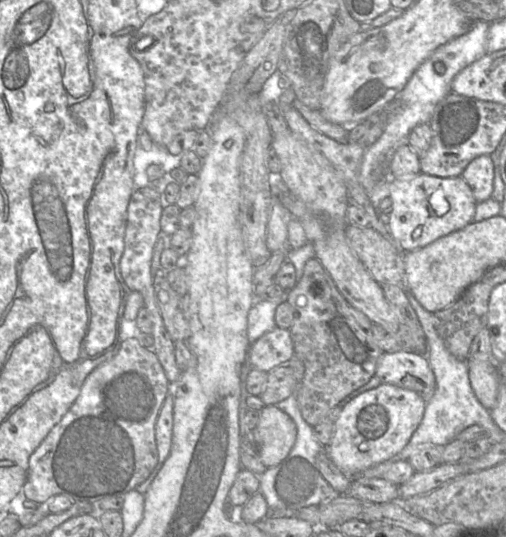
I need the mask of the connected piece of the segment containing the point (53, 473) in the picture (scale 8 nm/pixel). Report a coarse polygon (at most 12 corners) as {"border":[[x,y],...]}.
{"border":[[136,338],[30,456],[25,497],[99,503],[158,463],[171,383]]}

